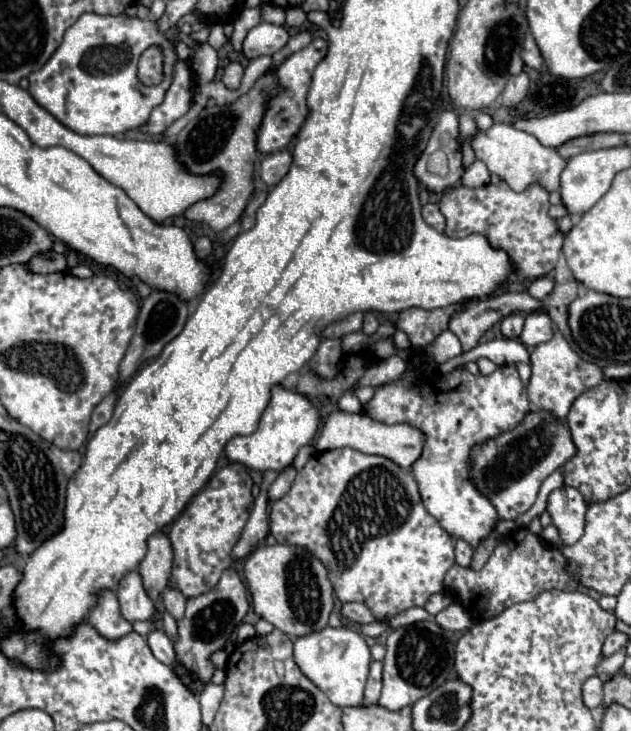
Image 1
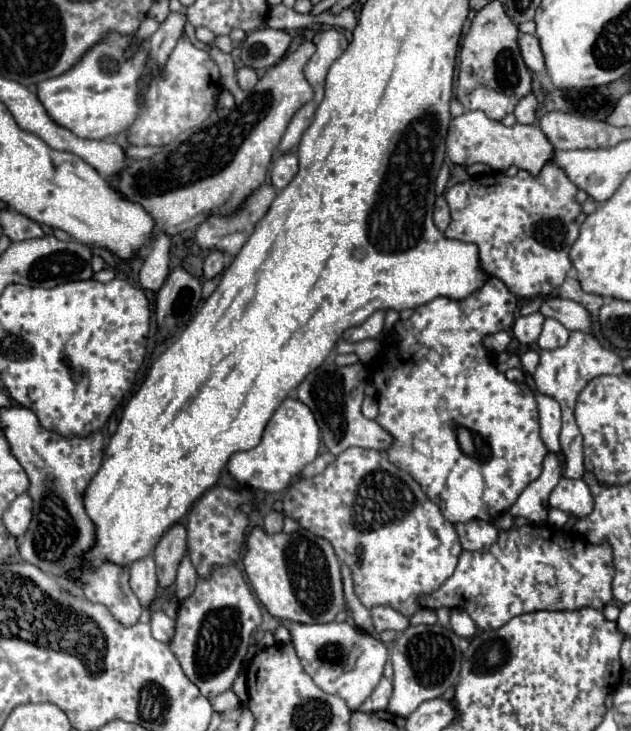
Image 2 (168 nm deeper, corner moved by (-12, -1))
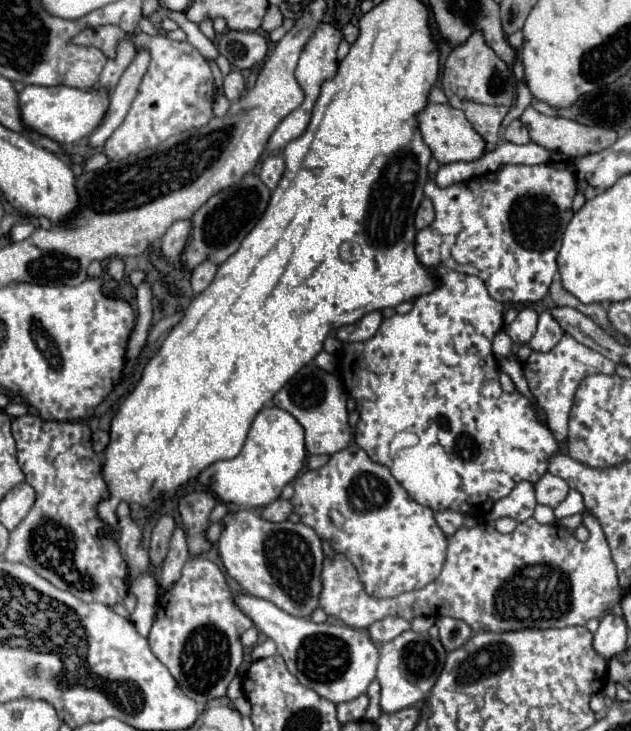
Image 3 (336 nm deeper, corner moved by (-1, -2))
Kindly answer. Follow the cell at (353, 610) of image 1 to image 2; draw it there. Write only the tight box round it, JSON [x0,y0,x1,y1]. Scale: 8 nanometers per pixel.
[370,607,410,633]

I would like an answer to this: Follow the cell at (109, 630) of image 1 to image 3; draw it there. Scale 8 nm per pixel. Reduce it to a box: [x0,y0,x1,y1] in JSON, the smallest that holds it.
[3,414,129,608]

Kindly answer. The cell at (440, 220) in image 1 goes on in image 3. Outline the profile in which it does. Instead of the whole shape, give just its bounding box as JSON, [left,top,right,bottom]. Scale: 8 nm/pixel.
[415,198,435,230]

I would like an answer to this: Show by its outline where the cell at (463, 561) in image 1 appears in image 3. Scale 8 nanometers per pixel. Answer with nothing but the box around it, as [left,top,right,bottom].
[435,510,477,538]

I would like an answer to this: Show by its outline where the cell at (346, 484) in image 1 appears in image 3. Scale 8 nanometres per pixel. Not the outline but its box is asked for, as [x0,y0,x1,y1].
[291,442,447,598]

